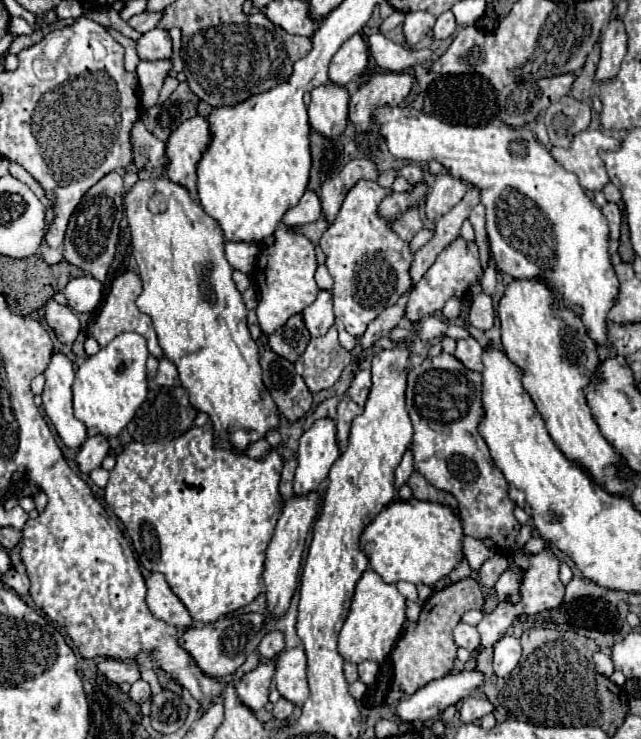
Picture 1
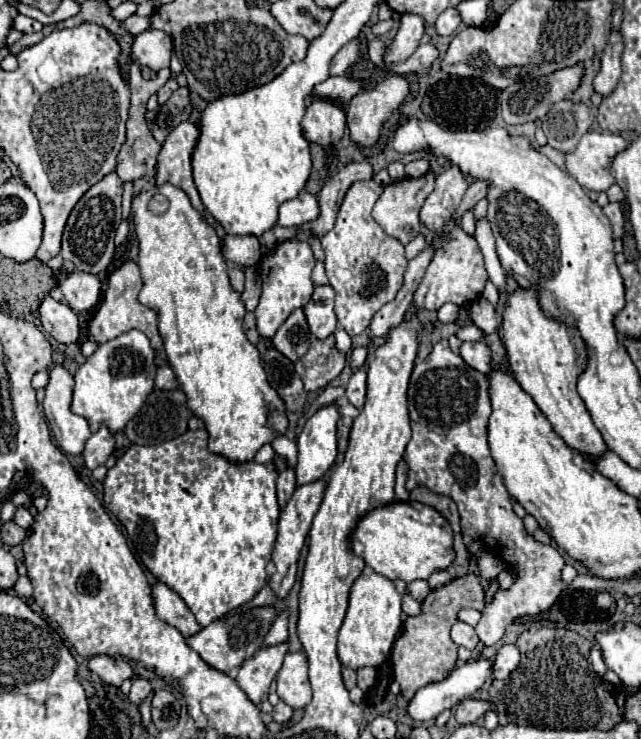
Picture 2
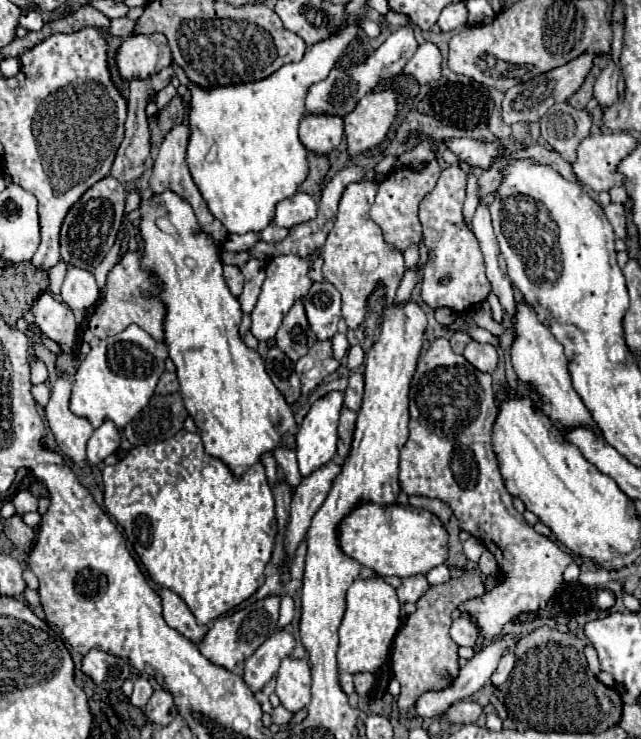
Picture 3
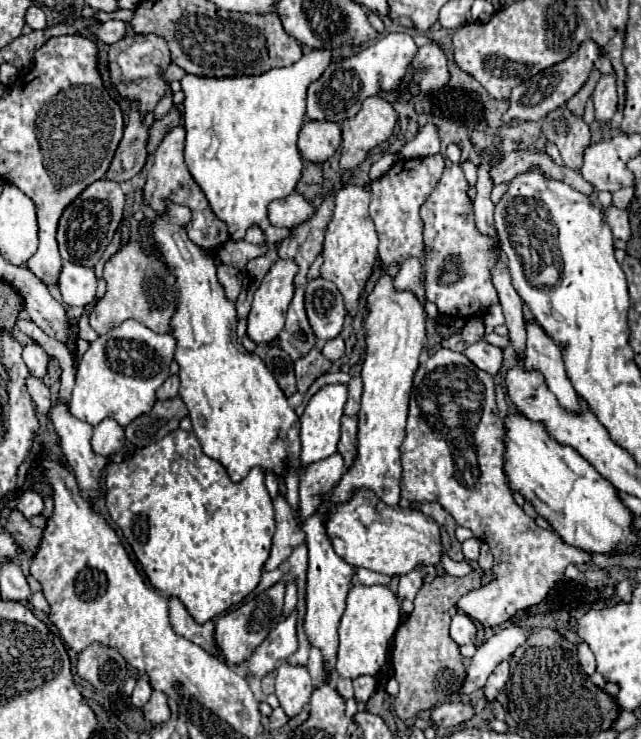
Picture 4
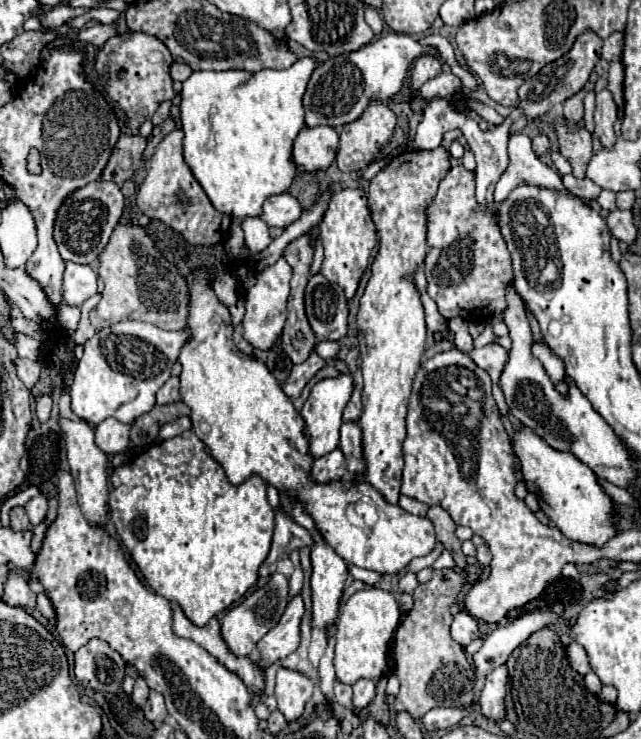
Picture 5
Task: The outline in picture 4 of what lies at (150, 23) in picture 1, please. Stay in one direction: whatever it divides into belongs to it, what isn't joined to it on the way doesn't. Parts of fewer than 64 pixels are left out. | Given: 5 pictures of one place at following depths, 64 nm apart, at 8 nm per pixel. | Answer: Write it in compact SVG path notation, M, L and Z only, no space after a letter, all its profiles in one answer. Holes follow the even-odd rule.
M108 20L104 24L98 24L94 30L94 40L104 44L114 44L126 34L126 24L120 20Z

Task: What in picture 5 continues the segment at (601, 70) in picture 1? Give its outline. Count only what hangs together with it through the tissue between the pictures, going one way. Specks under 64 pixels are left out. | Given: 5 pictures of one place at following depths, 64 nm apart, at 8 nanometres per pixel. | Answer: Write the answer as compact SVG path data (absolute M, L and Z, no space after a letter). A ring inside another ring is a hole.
M602 90L600 94L596 94L596 112L594 112L594 134L598 136L600 144L604 148L614 148L616 142L616 132L614 132L614 122L616 122L616 104L612 100L612 94L606 90Z

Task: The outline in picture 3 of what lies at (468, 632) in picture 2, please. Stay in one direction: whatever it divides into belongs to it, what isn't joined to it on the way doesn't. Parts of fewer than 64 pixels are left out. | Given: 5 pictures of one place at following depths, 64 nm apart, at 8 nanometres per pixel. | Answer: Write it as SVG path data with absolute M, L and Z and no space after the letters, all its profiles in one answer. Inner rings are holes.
M460 616L450 626L450 636L458 646L474 646L478 632L468 616Z

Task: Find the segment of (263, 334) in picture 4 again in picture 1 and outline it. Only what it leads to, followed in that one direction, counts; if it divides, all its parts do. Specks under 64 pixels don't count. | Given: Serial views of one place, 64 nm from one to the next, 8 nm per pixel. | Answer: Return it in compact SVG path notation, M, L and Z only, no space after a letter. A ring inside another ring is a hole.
M280 226L274 238L276 238L274 244L266 246L258 258L260 302L258 302L256 314L264 334L272 334L276 328L284 326L290 316L302 312L310 302L314 302L320 290L314 282L316 256L314 256L314 246L310 244L310 240L300 234L294 234L288 226Z

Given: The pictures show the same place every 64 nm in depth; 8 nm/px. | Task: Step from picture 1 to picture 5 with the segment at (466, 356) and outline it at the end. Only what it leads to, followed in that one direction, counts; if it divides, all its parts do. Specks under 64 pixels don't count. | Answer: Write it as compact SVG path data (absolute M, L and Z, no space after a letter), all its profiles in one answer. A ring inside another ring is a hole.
M492 342L492 344L484 346L484 348L474 348L474 350L470 352L470 358L472 358L480 368L484 368L484 370L490 374L490 378L492 378L492 382L494 382L494 388L496 388L498 374L502 372L502 368L504 368L504 364L506 364L506 360L508 360L508 352L506 352L500 344Z

